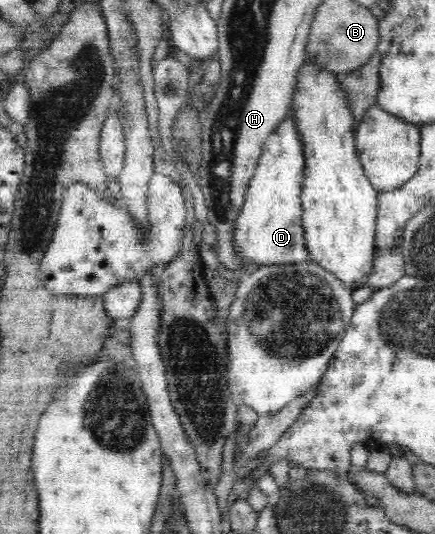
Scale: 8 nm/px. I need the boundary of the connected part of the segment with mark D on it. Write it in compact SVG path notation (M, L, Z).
M289 116L276 127L265 140L261 157L233 227L233 245L245 263L281 265L307 261L302 226L302 187L304 181L305 156L301 134Z

